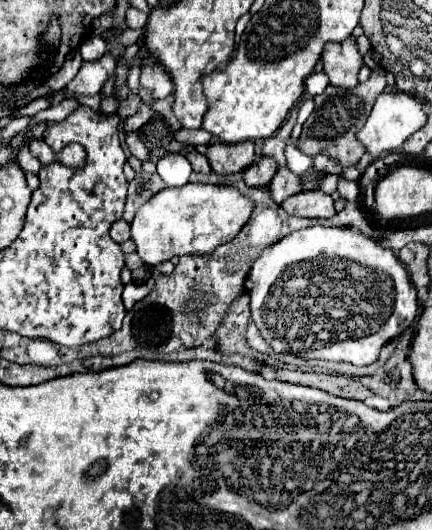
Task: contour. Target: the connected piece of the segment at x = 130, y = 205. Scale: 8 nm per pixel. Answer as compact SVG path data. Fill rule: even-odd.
M142 172L138 174L130 186L128 186L128 198L126 198L126 208L124 208L124 220L126 222L132 222L136 210L146 202L150 200L154 194L158 194L160 190L164 190L166 184L164 180L154 172Z

